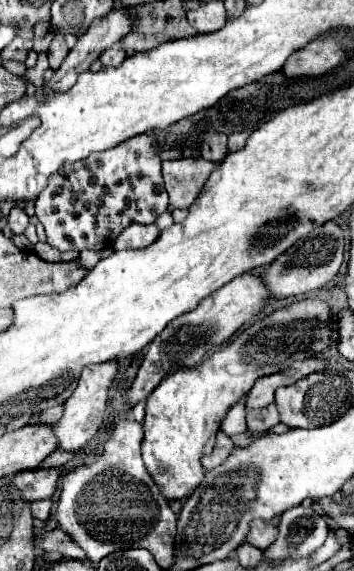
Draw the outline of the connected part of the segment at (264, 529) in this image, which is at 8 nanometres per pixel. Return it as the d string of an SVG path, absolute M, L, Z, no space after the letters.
M255 519L255 521L251 521L251 529L249 529L249 535L247 535L245 541L263 551L263 549L267 549L275 541L277 525L279 525L277 519L271 519L271 521Z

